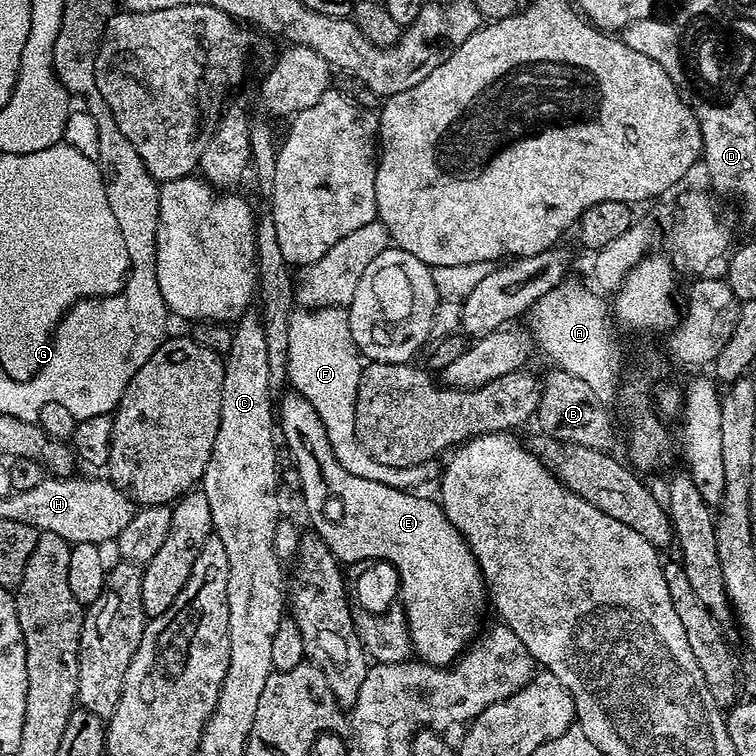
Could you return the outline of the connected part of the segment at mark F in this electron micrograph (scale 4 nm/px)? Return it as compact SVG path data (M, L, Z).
M343 307L295 309L289 322L288 379L299 396L314 406L338 462L342 462L350 474L354 474L354 470L356 474L374 472L375 459L366 454L354 430L356 406L352 401L358 394L361 367L362 357L350 334L348 313Z

